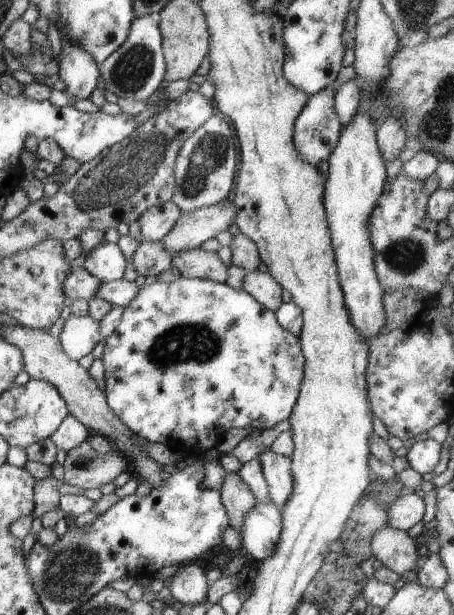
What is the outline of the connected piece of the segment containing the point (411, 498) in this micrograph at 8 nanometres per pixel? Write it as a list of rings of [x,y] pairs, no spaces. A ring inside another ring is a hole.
[[[417,492],[398,497],[389,504],[387,513],[390,527],[408,532],[424,518],[424,499]]]

